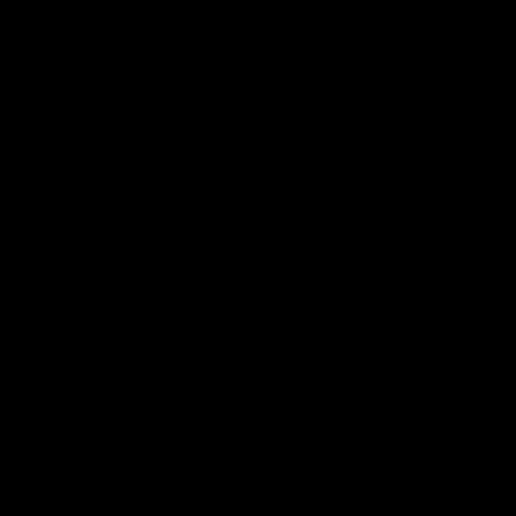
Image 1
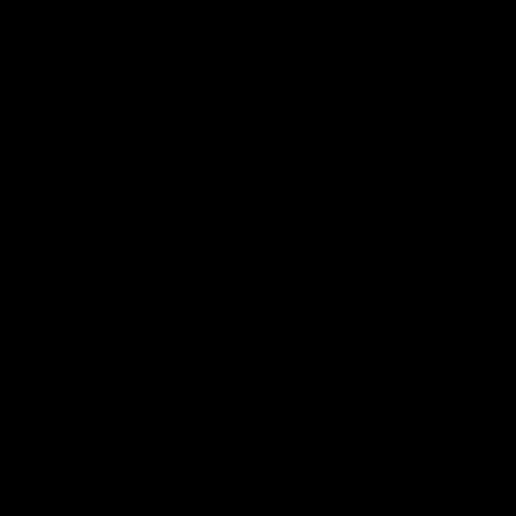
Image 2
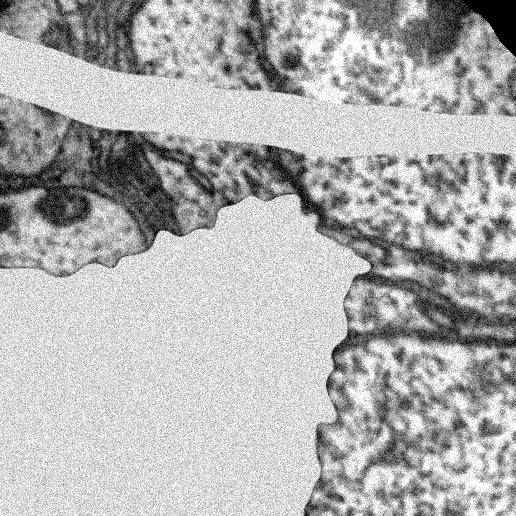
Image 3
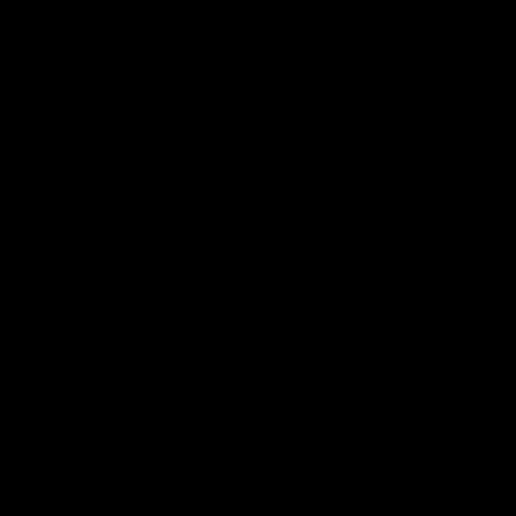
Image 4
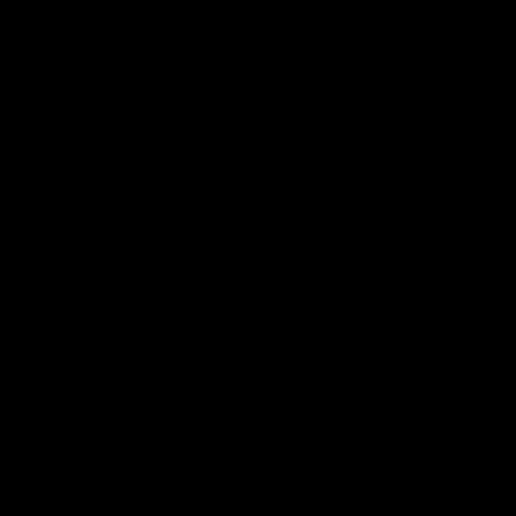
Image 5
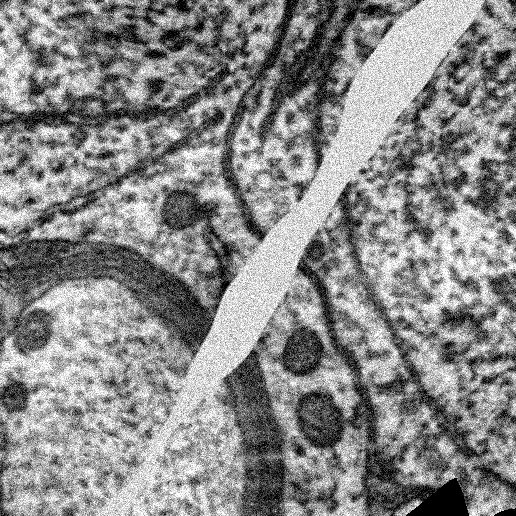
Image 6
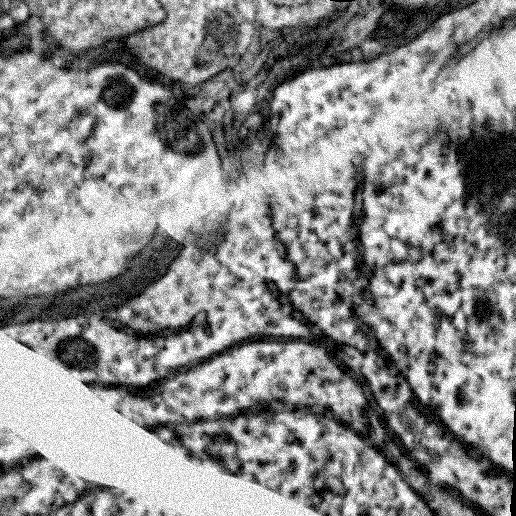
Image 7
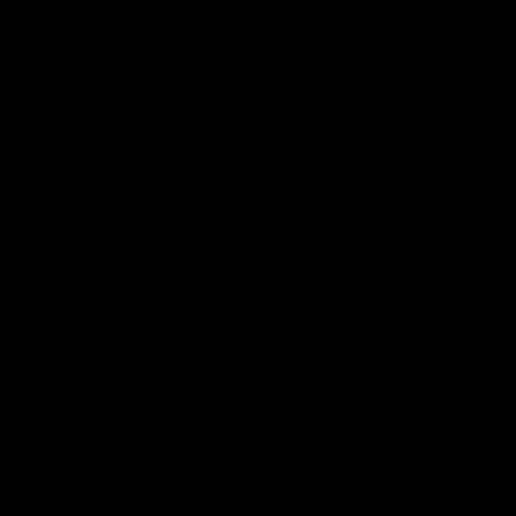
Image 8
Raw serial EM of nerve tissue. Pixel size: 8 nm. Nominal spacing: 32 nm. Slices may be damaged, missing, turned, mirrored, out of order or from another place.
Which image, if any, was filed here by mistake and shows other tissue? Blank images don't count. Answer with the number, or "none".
none

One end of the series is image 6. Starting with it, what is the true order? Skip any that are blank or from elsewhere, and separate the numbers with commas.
6, 3, 7

